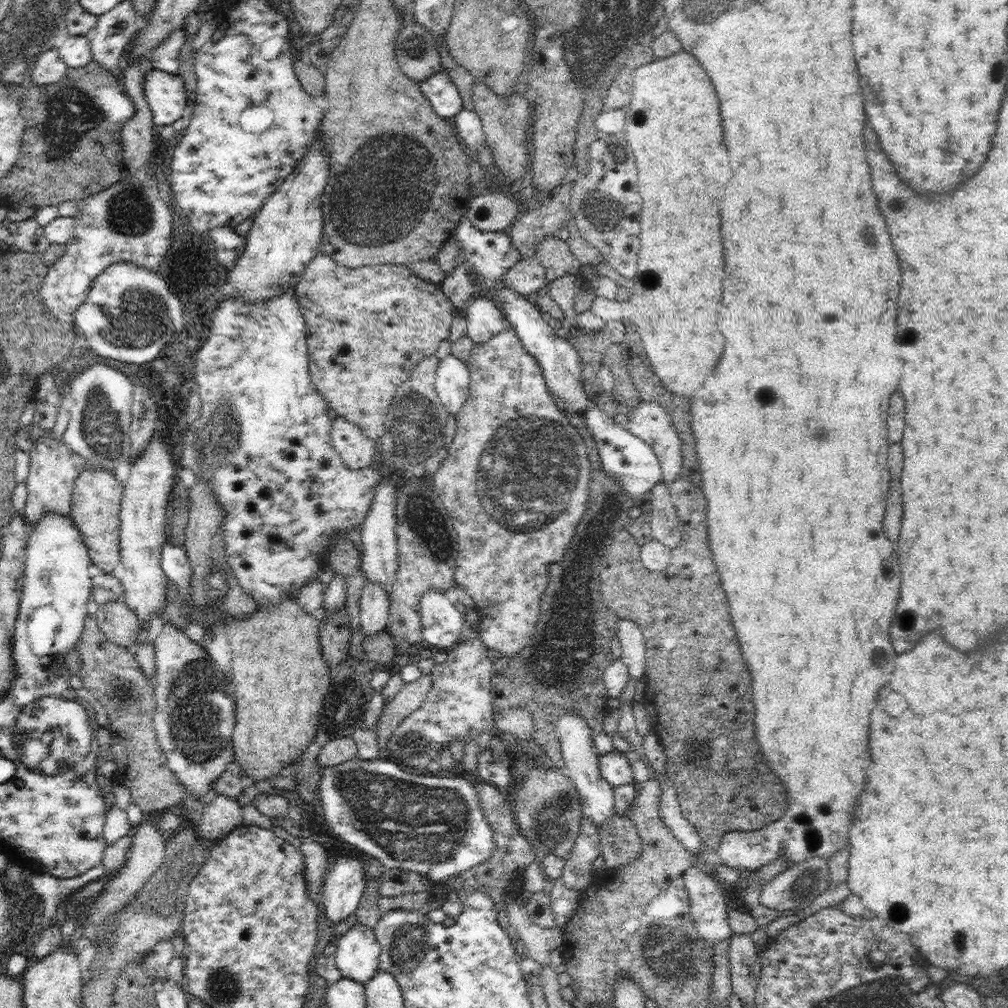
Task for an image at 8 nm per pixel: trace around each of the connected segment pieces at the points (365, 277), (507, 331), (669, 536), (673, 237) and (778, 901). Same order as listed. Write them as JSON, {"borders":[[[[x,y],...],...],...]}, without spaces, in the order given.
{"borders":[[[[323,252],[318,253],[310,260],[308,265],[306,265],[302,277],[300,277],[298,283],[295,284],[294,293],[296,293],[296,299],[298,299],[298,307],[300,307],[300,311],[302,311],[302,315],[304,315],[304,319],[306,319],[310,380],[313,381],[317,391],[328,401],[329,408],[331,408],[333,414],[338,414],[350,421],[350,423],[358,425],[368,438],[375,440],[378,444],[385,431],[384,420],[388,408],[390,408],[390,403],[392,403],[392,399],[394,398],[396,389],[412,375],[412,372],[416,369],[416,365],[418,365],[422,359],[436,354],[442,340],[449,338],[453,313],[456,311],[456,308],[454,308],[452,301],[446,296],[446,293],[442,291],[442,287],[439,283],[431,283],[430,281],[418,278],[418,276],[412,272],[409,265],[384,264],[350,268],[337,263],[331,256]]],[[[506,327],[499,333],[492,336],[487,342],[477,344],[470,351],[467,358],[469,370],[469,395],[462,409],[455,416],[456,420],[456,436],[452,444],[449,444],[450,450],[446,454],[446,460],[442,462],[440,470],[430,478],[433,490],[445,506],[448,514],[454,520],[454,530],[458,534],[458,550],[455,561],[455,583],[460,589],[464,589],[467,595],[474,600],[475,608],[479,611],[481,628],[480,639],[488,648],[492,648],[497,654],[512,658],[518,656],[522,648],[526,648],[526,644],[530,644],[530,640],[534,638],[537,623],[540,615],[540,598],[544,595],[547,587],[550,585],[550,574],[548,574],[548,566],[554,562],[560,562],[566,554],[566,550],[570,548],[570,542],[574,538],[576,526],[582,520],[586,508],[588,508],[589,482],[592,478],[590,473],[590,459],[588,459],[588,447],[586,441],[582,439],[580,431],[569,421],[567,415],[558,408],[558,403],[554,401],[554,395],[550,393],[548,383],[542,375],[542,367],[538,365],[534,356],[524,349],[518,335],[512,328]]],[[[664,481],[654,484],[652,493],[652,514],[650,528],[654,540],[660,541],[671,552],[677,548],[682,538],[682,527],[672,502],[669,486]]],[[[684,48],[639,66],[630,83],[634,92],[626,108],[623,135],[634,153],[638,190],[643,201],[637,272],[628,286],[629,300],[622,303],[596,296],[590,310],[605,320],[608,328],[618,328],[620,324],[625,330],[622,320],[632,320],[641,337],[641,346],[662,386],[676,394],[692,396],[692,392],[702,386],[708,370],[718,364],[724,348],[724,336],[718,326],[724,276],[718,202],[724,196],[724,182],[732,176],[732,168],[724,146],[720,106],[710,76],[696,57]]],[[[814,856],[810,860],[791,864],[784,872],[776,874],[770,882],[763,884],[760,904],[768,907],[776,915],[791,914],[804,909],[807,901],[813,901],[830,885],[828,859]]]]}

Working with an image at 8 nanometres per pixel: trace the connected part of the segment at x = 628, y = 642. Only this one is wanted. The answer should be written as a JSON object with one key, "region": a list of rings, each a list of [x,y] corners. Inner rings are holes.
{"region":[[[620,619],[617,637],[621,642],[621,659],[624,664],[628,667],[629,677],[632,679],[637,679],[638,683],[640,684],[640,679],[645,675],[645,638],[642,634],[640,628],[630,620]]]}

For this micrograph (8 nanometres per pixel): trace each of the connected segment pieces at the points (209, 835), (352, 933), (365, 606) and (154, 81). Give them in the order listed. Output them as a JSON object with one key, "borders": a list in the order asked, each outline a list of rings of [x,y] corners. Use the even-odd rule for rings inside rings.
{"borders":[[[[218,791],[210,792],[210,798],[212,802],[205,804],[202,816],[194,825],[200,838],[216,842],[243,822],[243,808],[235,798]]],[[[356,923],[338,938],[336,946],[335,963],[341,977],[364,984],[378,971],[380,947],[374,929]]],[[[367,580],[362,588],[360,604],[360,623],[364,636],[372,637],[385,630],[389,616],[389,596],[381,584]]],[[[155,68],[146,69],[141,92],[157,128],[188,116],[187,93],[183,79],[178,74],[168,74]]]]}

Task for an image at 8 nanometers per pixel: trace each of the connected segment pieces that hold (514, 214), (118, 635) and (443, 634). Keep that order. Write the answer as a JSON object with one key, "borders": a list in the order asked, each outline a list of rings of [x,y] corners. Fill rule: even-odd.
{"borders":[[[[506,192],[475,194],[468,203],[466,217],[481,231],[504,231],[517,219],[522,208],[520,200]]],[[[124,597],[100,605],[94,618],[109,641],[126,647],[132,652],[136,650],[136,639],[140,634],[141,623],[128,603],[124,601]]],[[[427,590],[420,599],[419,614],[424,646],[447,651],[460,642],[464,618],[445,592]]]]}

